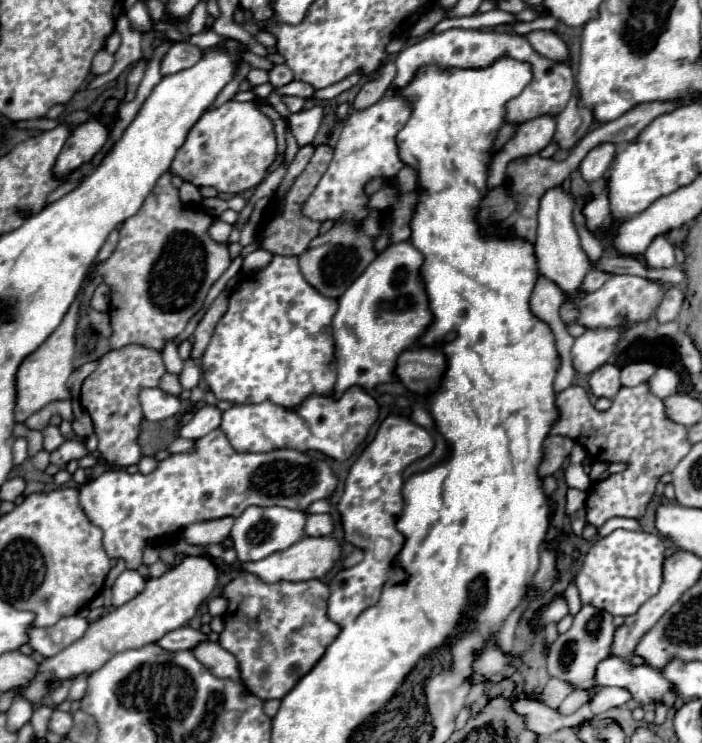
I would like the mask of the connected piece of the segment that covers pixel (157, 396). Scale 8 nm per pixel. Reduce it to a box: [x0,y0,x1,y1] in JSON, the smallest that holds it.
[140,388,180,422]

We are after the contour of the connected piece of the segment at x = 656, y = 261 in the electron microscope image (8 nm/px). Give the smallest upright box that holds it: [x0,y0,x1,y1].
[644,236,676,268]

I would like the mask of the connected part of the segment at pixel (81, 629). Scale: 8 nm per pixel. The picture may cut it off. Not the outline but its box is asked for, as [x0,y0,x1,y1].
[30,614,88,656]

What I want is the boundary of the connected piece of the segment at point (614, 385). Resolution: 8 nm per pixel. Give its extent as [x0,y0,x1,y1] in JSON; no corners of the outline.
[590,364,620,398]

